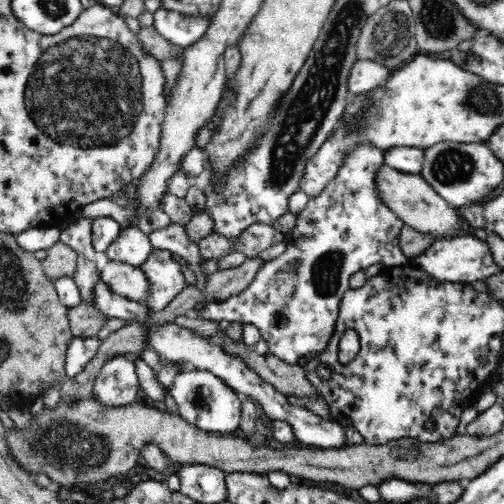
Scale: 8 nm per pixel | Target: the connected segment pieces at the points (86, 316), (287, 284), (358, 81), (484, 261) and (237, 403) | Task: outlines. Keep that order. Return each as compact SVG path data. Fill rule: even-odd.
M84 300L70 308L67 315L72 336L80 338L96 337L110 319L98 307Z
M366 139L358 143L342 157L333 180L326 184L318 196L310 198L304 210L296 215L294 240L290 246L286 246L286 251L281 256L265 262L242 292L219 303L202 305L197 311L194 310L195 317L198 320L224 319L252 324L266 339L269 352L287 363L296 363L298 356L304 356L306 360L315 357L315 354L326 346L334 330L340 301L344 292L350 288L350 275L372 264L380 263L391 267L410 261L400 247L399 234L404 225L403 220L380 200L375 189L373 172L382 163L382 149Z
M370 60L356 61L346 82L347 89L357 94L372 91L386 82L389 71Z
M475 235L438 238L420 257L414 258L411 262L424 268L430 276L442 281L464 281L467 283L475 280L483 281L501 271L498 268L498 263L492 257L487 242Z
M199 368L181 371L176 374L169 391L177 404L178 414L192 426L214 435L241 435L241 401L237 393L212 372Z

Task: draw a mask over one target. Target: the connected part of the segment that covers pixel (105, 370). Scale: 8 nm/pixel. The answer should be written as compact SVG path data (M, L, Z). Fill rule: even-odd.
M114 356L101 367L94 379L93 398L106 408L134 403L141 388L132 357Z

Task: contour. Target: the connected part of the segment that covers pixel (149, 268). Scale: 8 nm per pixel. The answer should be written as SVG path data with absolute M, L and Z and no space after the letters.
M155 248L140 267L150 279L152 294L148 298L148 308L151 311L164 308L187 285L180 271L180 263L172 259L170 252Z

